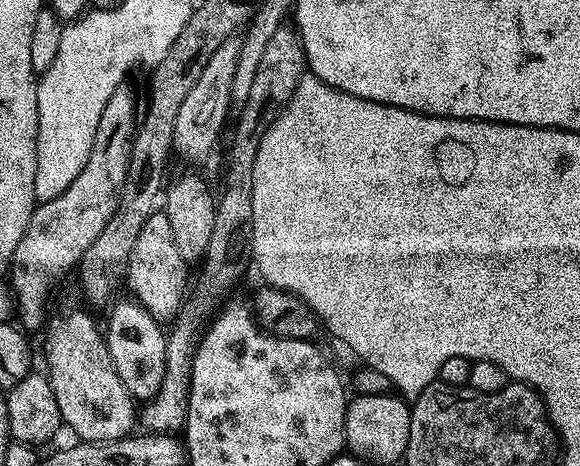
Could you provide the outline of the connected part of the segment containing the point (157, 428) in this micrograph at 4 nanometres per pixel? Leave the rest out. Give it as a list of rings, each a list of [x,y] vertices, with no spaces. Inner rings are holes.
[[[282,25],[275,29],[275,33],[272,34],[270,41],[264,46],[263,57],[260,58],[259,67],[255,72],[255,78],[252,80],[252,88],[251,93],[248,94],[248,98],[246,101],[246,105],[243,107],[243,111],[240,116],[235,119],[235,125],[237,128],[233,131],[233,144],[229,147],[229,168],[225,171],[225,188],[222,189],[221,195],[220,191],[219,194],[216,196],[215,202],[217,204],[217,208],[215,209],[215,229],[211,229],[211,241],[207,244],[207,249],[205,250],[205,257],[203,262],[200,264],[199,270],[201,272],[196,272],[195,275],[195,282],[192,284],[191,290],[188,292],[187,298],[184,303],[181,305],[181,311],[177,314],[175,322],[172,324],[173,327],[171,329],[168,328],[167,334],[165,336],[166,339],[166,372],[163,375],[162,387],[159,389],[158,393],[156,393],[153,399],[150,399],[148,402],[144,404],[140,408],[139,411],[139,423],[141,423],[146,432],[149,433],[156,433],[159,435],[168,435],[170,433],[177,433],[184,428],[185,422],[187,421],[187,417],[189,416],[189,398],[191,397],[191,377],[193,376],[193,362],[195,361],[195,353],[199,349],[199,345],[201,344],[201,337],[205,334],[211,320],[222,310],[223,304],[221,302],[224,301],[225,298],[228,297],[229,294],[233,291],[233,286],[236,285],[237,282],[240,281],[241,278],[245,275],[245,270],[250,270],[251,267],[251,228],[253,225],[253,214],[251,213],[251,193],[253,192],[253,186],[251,185],[251,177],[253,176],[253,165],[255,163],[255,153],[259,147],[259,141],[261,140],[261,134],[269,128],[272,123],[274,123],[280,115],[281,111],[284,109],[286,105],[291,101],[291,97],[295,93],[295,89],[299,85],[299,81],[303,78],[307,73],[307,64],[305,62],[305,50],[303,49],[303,41],[301,40],[301,34],[298,33],[296,26],[293,25]]]

